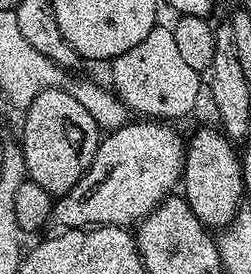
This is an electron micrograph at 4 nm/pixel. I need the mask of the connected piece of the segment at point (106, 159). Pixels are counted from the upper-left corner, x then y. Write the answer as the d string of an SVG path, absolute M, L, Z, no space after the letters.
M128 121L122 127L115 127L103 134L92 157L92 165L68 189L66 195L57 196L52 216L53 226L58 229L89 229L92 227L124 227L137 225L160 206L171 194L173 187L179 186L182 166L186 163L186 143L178 136L177 126L166 121Z

